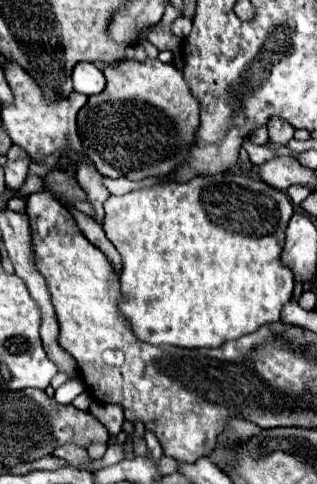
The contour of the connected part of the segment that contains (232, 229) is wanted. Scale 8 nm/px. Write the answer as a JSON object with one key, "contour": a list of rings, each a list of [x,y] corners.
{"contour":[[[224,172],[224,174],[214,174],[214,176],[198,176],[186,184],[178,184],[178,182],[156,184],[156,186],[132,190],[124,196],[110,196],[104,204],[104,212],[106,212],[104,224],[102,224],[104,232],[112,240],[112,244],[118,248],[118,252],[122,254],[122,262],[124,262],[124,268],[120,274],[120,284],[122,284],[120,290],[128,298],[130,306],[122,306],[120,310],[132,322],[134,332],[144,342],[150,342],[154,346],[172,344],[172,346],[180,346],[180,348],[218,348],[226,340],[240,338],[244,334],[258,330],[262,324],[280,320],[282,306],[292,298],[294,276],[290,274],[290,270],[286,270],[286,266],[280,264],[280,252],[284,246],[284,232],[286,232],[288,220],[294,210],[292,210],[290,198],[284,192],[270,188],[262,180],[256,180],[256,178],[250,178],[244,174]]]}

